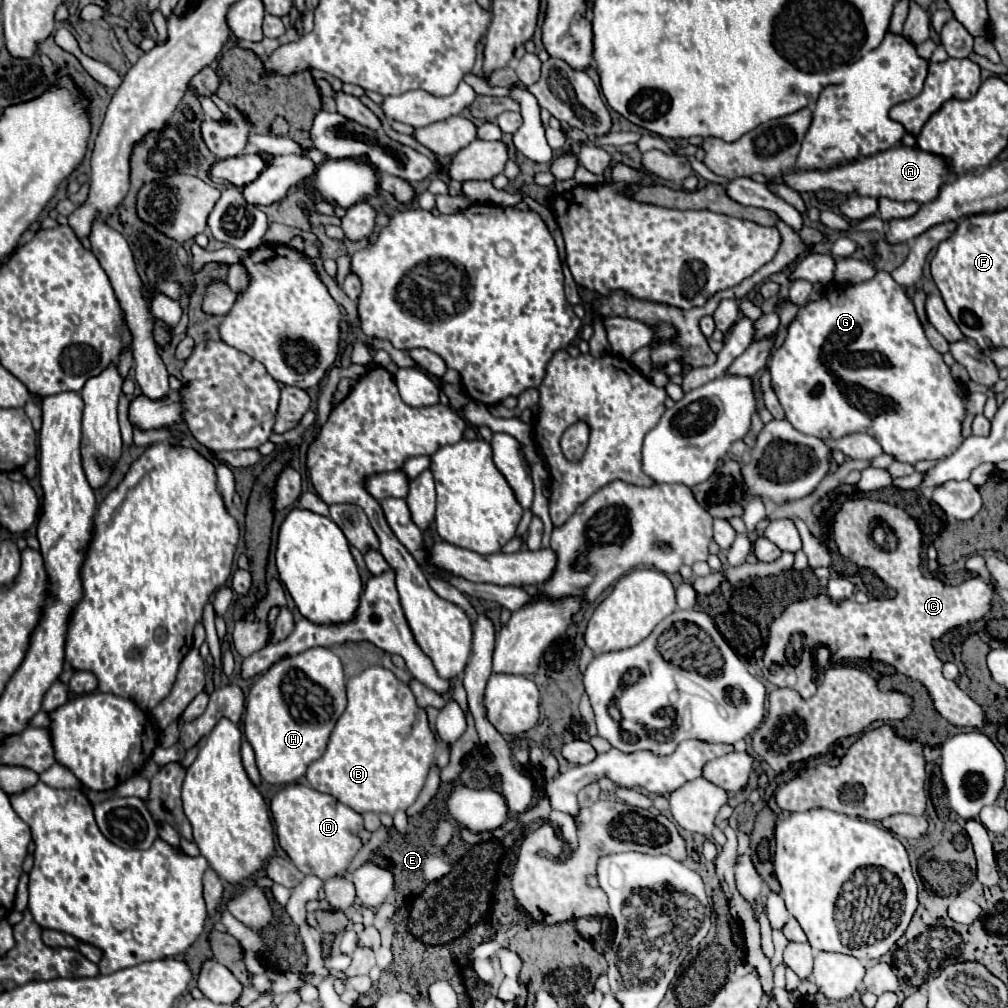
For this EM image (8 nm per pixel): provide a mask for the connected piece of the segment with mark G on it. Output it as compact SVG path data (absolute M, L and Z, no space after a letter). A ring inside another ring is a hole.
M879 271L873 279L863 281L863 283L855 283L855 285L829 283L819 301L803 305L799 309L797 317L793 319L793 323L789 325L789 331L787 331L787 337L785 337L783 345L773 353L773 359L769 361L769 371L771 371L771 387L777 395L781 407L785 409L787 421L805 435L827 439L827 437L845 437L845 435L851 435L851 433L867 433L883 447L883 453L891 455L899 463L909 463L909 465L915 465L919 461L945 459L945 457L953 455L959 449L959 445L963 443L961 423L965 421L965 411L967 411L965 409L965 387L951 377L951 371L943 363L941 353L935 351L931 347L931 343L927 341L925 331L921 327L921 321L915 313L915 307L913 307L911 299L891 279L891 275L885 273L885 271Z

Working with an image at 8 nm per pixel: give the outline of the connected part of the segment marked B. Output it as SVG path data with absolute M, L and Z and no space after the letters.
M367 667L347 681L347 709L335 723L325 755L309 765L305 777L313 789L337 797L341 803L349 805L357 813L373 811L393 815L395 811L407 809L417 799L433 765L435 749L435 733L429 725L425 709L415 703L411 689L389 669Z

